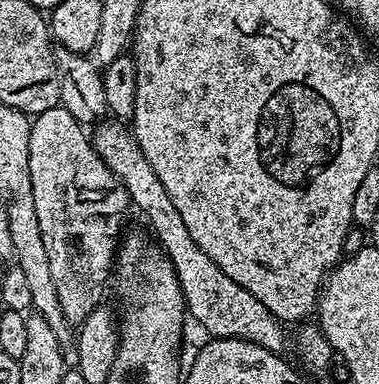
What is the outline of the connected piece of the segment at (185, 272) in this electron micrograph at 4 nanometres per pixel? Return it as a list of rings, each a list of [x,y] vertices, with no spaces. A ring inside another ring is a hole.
[[[106,120],[97,127],[98,131],[93,131],[92,141],[94,150],[102,157],[104,164],[108,164],[110,171],[116,175],[121,182],[125,182],[126,190],[130,193],[131,203],[142,212],[140,213],[150,223],[151,231],[159,245],[170,258],[170,263],[177,272],[177,278],[180,280],[181,290],[185,296],[187,313],[189,316],[197,318],[200,323],[206,327],[210,336],[213,338],[236,338],[248,340],[250,343],[260,344],[262,348],[268,348],[274,353],[283,353],[285,346],[288,346],[288,332],[286,334],[285,325],[274,317],[274,314],[268,312],[246,288],[241,288],[230,276],[228,276],[218,264],[192,238],[188,228],[185,227],[184,220],[181,219],[180,212],[177,211],[172,198],[164,189],[164,184],[160,183],[160,178],[156,176],[155,170],[148,164],[140,144],[134,139],[133,129],[129,125],[123,124],[118,120]]]

